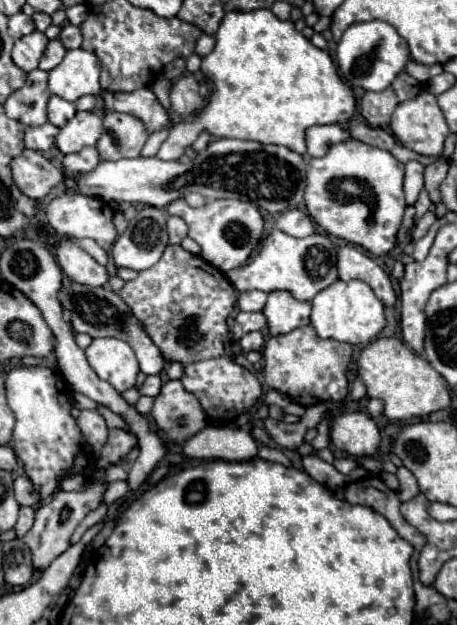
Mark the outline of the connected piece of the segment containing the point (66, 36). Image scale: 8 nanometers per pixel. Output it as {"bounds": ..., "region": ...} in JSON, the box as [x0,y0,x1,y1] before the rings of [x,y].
{"bounds":[60,22,82,50],"region":[[[66,22],[64,26],[62,26],[62,32],[60,32],[60,42],[70,50],[70,48],[80,48],[80,44],[82,44],[82,32],[80,32],[80,28],[78,26],[74,26],[74,24],[70,24],[70,22]]]}

